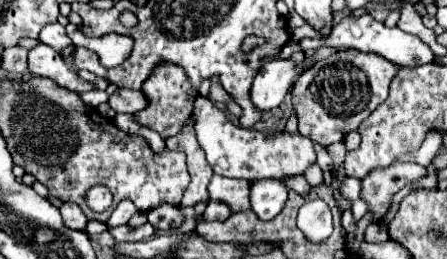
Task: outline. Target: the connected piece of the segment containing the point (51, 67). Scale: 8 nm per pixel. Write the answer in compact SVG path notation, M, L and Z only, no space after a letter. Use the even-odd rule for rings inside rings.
M38 43L34 49L28 51L28 71L38 77L48 77L60 87L66 87L76 93L92 89L90 83L82 81L76 71L52 47L44 43Z

